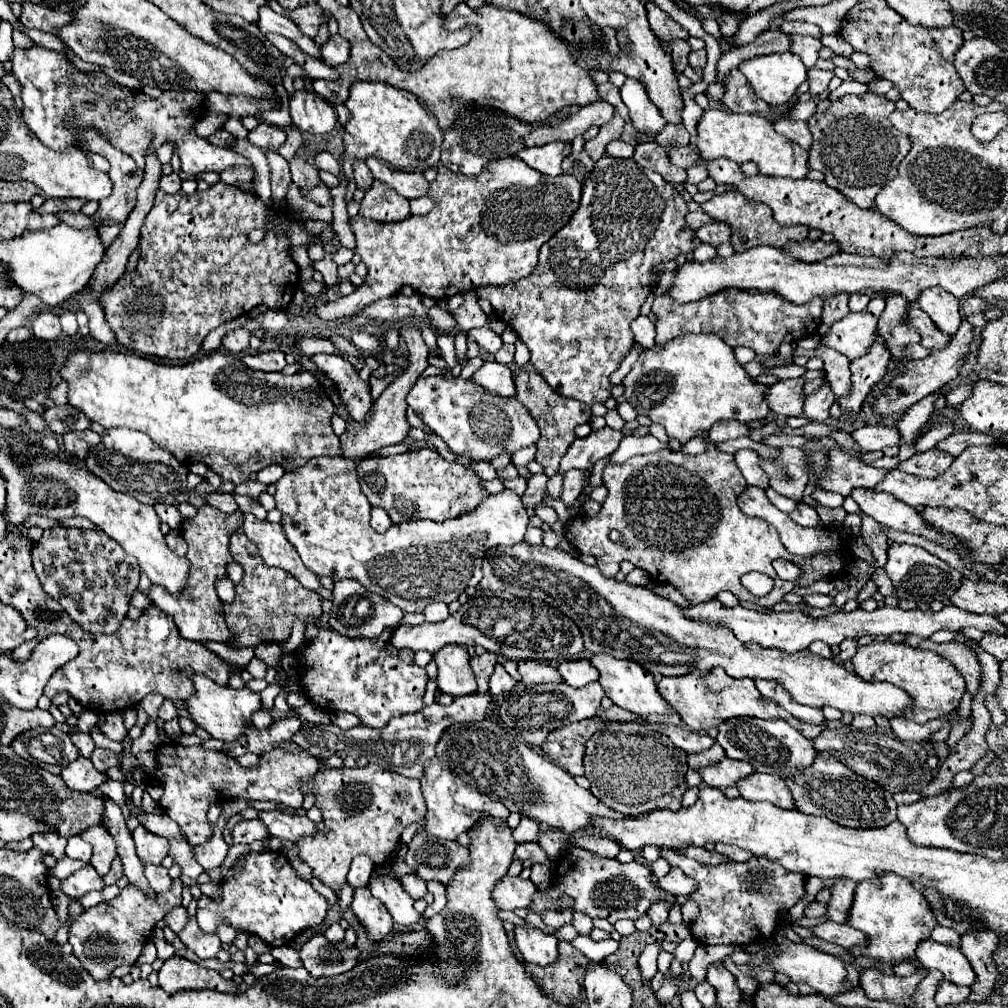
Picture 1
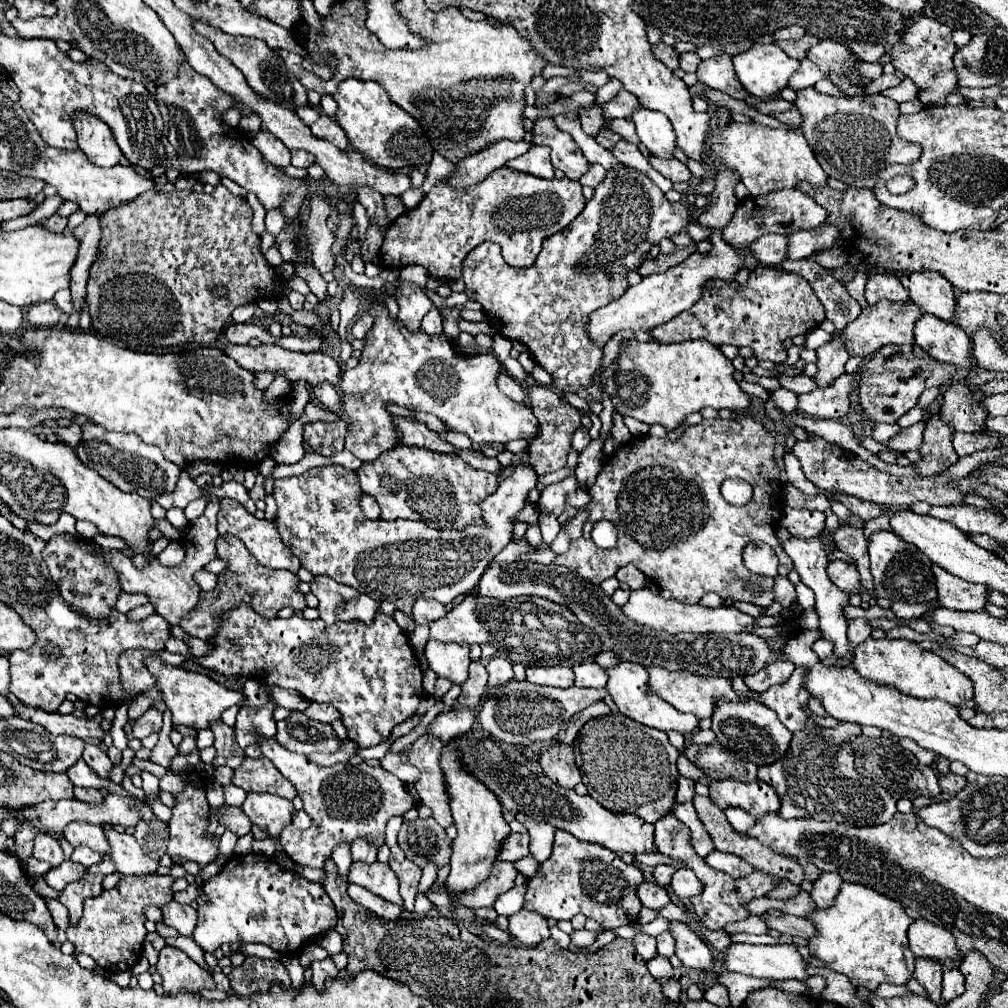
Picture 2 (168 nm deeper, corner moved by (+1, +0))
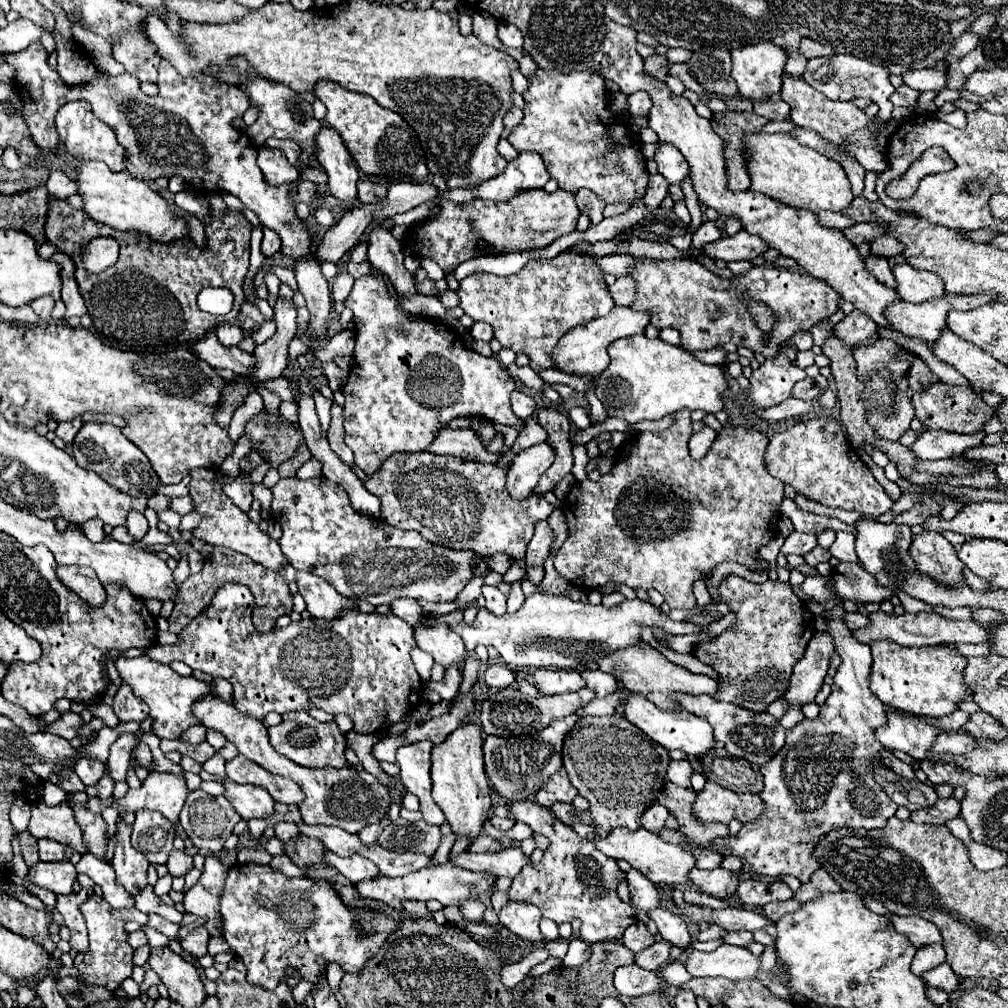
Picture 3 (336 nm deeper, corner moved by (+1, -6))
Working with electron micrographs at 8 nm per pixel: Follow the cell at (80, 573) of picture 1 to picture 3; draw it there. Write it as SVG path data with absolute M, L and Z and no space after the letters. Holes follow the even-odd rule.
M57 566L57 578L91 608L99 608L107 602L107 592L91 568Z

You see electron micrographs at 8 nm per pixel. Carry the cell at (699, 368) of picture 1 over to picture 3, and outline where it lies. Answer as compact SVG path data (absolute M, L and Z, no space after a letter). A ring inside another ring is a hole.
M643 334L615 340L609 348L611 364L597 378L597 398L603 402L609 416L627 420L629 424L641 420L659 420L677 410L705 410L719 412L723 408L723 392L727 390L725 366L709 366L699 362L693 354L663 340L647 340Z

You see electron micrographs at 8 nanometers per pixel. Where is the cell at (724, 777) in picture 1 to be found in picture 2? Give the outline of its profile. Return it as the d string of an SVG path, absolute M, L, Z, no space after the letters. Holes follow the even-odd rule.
M679 754L679 758L677 758L677 770L679 770L679 776L691 778L691 780L701 780L703 778L703 772L691 760L687 760L685 754Z

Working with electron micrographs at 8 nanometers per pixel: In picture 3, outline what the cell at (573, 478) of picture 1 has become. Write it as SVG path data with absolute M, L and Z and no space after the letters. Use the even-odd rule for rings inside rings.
M541 520L535 526L535 534L527 546L527 578L533 584L539 584L543 580L543 562L549 554L549 548L555 540L555 534L547 520Z

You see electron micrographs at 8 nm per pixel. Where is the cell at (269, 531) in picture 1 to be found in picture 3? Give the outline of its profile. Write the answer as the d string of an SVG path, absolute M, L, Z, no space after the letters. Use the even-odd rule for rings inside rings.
M191 480L189 494L195 500L195 510L201 514L201 524L197 528L193 528L195 538L211 542L213 546L225 546L235 552L241 552L241 554L249 556L253 562L263 564L267 570L273 570L273 572L281 572L289 564L289 560L283 556L283 552L279 548L279 542L269 538L255 522L251 522L249 516L233 504L233 500L221 490L221 486L217 482Z

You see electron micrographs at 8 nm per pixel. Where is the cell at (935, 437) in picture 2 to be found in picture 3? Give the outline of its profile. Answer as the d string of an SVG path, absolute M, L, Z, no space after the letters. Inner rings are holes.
M943 382L931 384L931 388L925 388L923 392L917 392L913 396L913 406L917 412L917 418L923 422L927 430L945 430L955 434L975 434L983 428L983 424L993 416L993 408L987 406L981 400L979 392L973 392L969 388L957 388L947 386Z

